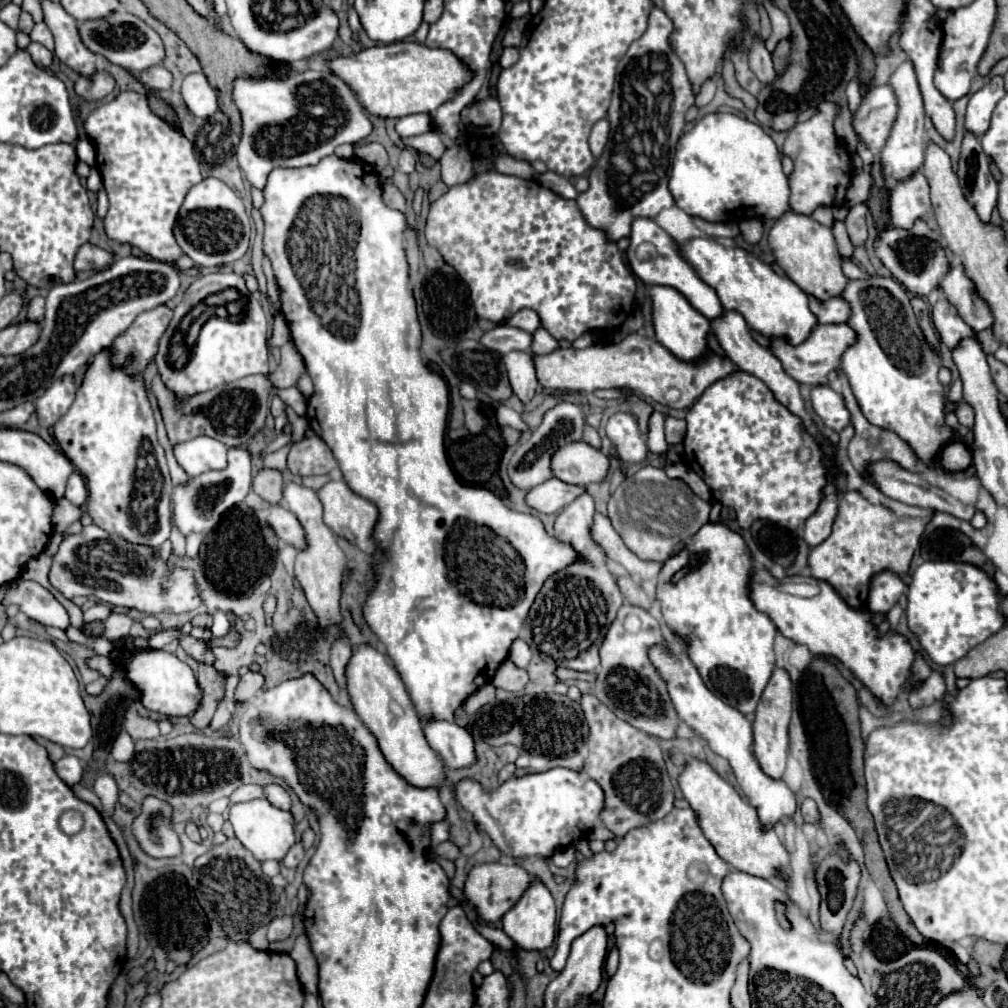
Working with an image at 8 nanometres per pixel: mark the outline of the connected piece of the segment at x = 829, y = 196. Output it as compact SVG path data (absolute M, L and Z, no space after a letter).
M822 101L818 105L816 115L812 115L804 123L796 123L784 143L784 155L788 155L794 161L794 171L790 173L790 207L796 213L810 215L816 207L832 207L842 205L846 201L846 189L850 185L850 173L852 173L852 159L850 153L840 145L834 121L840 113L840 105L834 101Z

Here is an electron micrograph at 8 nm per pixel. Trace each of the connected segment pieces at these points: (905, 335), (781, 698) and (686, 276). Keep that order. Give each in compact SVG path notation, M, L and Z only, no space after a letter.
M872 277L868 281L850 281L842 297L852 307L852 317L848 325L858 333L858 341L842 357L842 371L850 381L850 387L864 417L880 429L894 431L900 439L904 439L904 443L908 443L908 447L922 463L934 465L936 457L940 455L940 447L954 439L954 429L946 423L946 393L942 383L938 381L942 359L932 347L928 347L928 341L924 339L924 333L916 323L906 291L898 281L890 277Z
M776 669L770 677L768 687L762 693L762 699L756 709L756 719L752 725L754 731L754 757L760 763L760 769L772 777L782 779L786 769L786 757L788 757L788 725L792 714L793 684L786 671Z
M640 217L632 221L632 231L630 231L630 247L628 247L628 261L632 271L646 283L646 285L666 285L666 287L674 287L676 291L680 291L690 305L700 311L706 319L716 319L716 315L724 315L720 299L716 295L716 291L712 291L712 287L708 287L698 275L696 271L692 271L692 265L684 259L684 255L680 255L680 251L676 251L676 241L664 231L660 229L652 219Z

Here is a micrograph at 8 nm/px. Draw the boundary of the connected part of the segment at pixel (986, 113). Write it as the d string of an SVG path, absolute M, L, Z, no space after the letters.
M996 75L992 77L980 91L976 91L966 109L966 131L972 131L976 135L982 135L990 127L990 115L996 107L996 103L1006 95L1004 89L1004 77Z

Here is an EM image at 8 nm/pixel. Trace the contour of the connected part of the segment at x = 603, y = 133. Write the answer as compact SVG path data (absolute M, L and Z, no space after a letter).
M600 119L594 127L592 127L592 133L590 133L590 151L592 155L598 159L604 151L604 145L608 141L608 133L610 133L610 123L608 119Z

